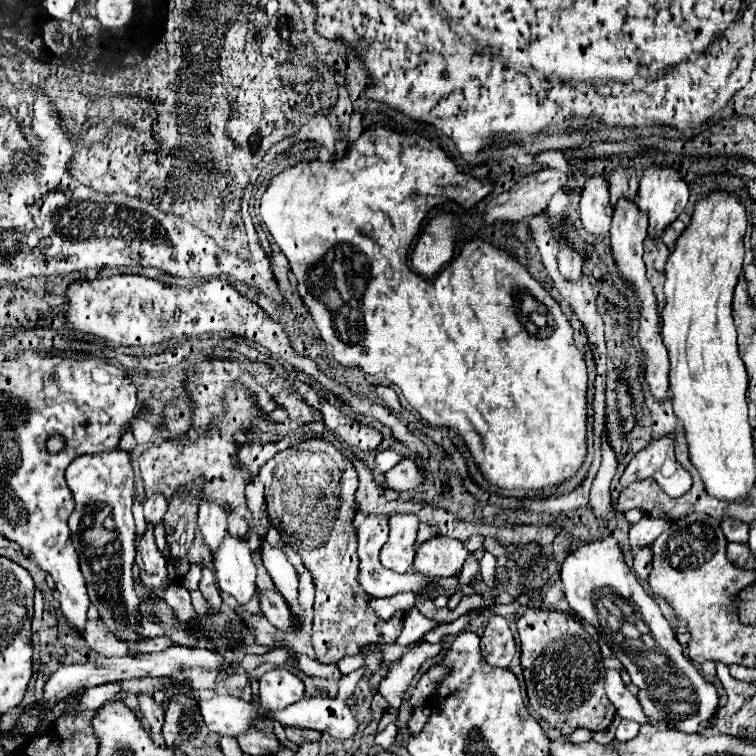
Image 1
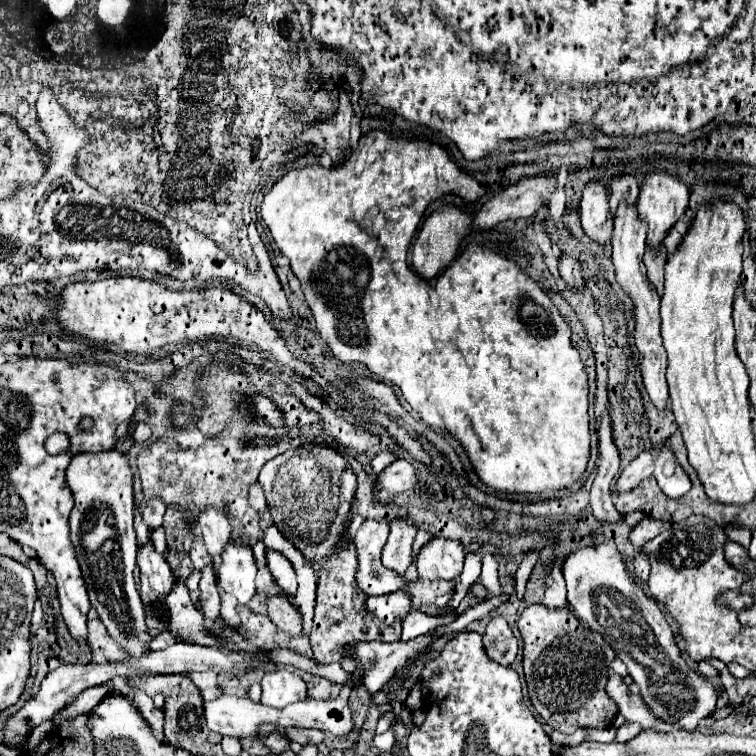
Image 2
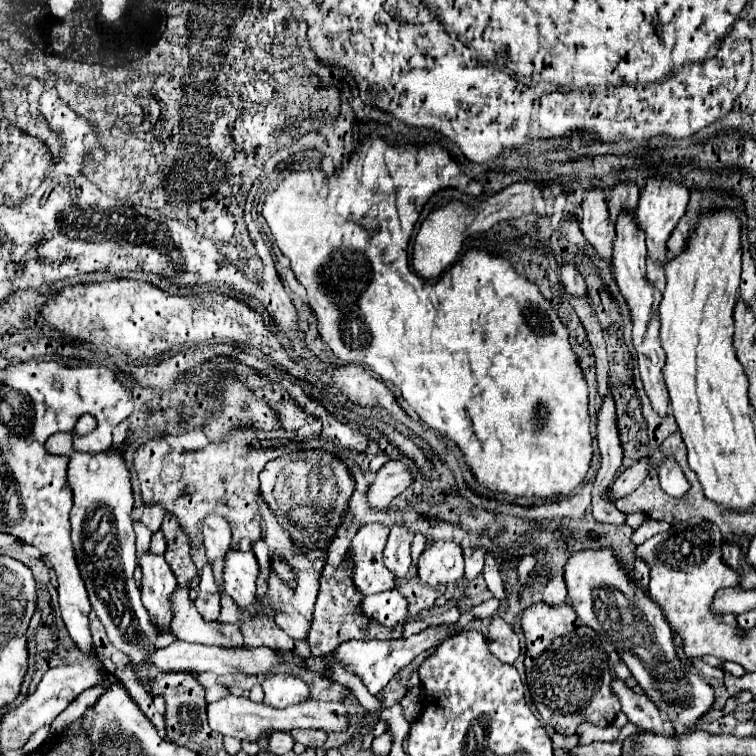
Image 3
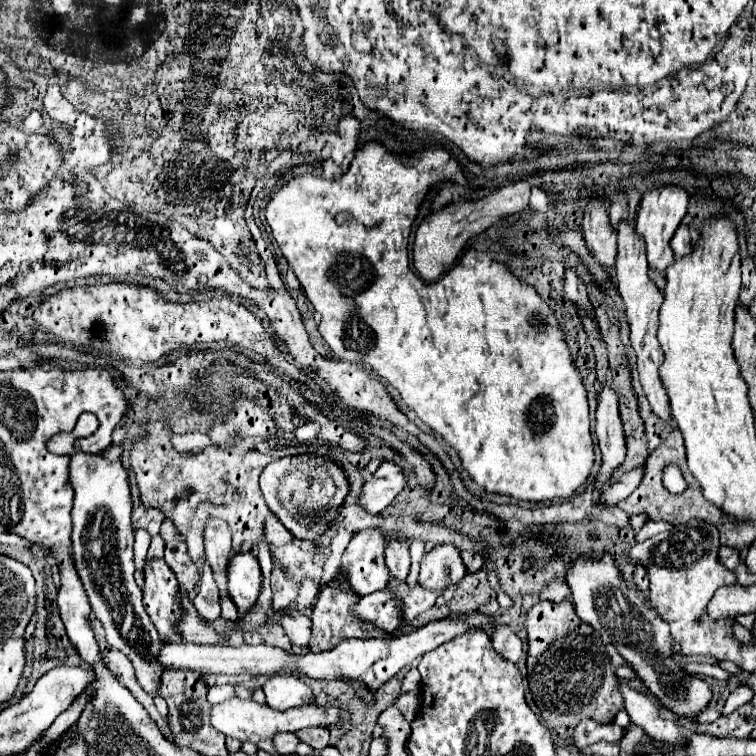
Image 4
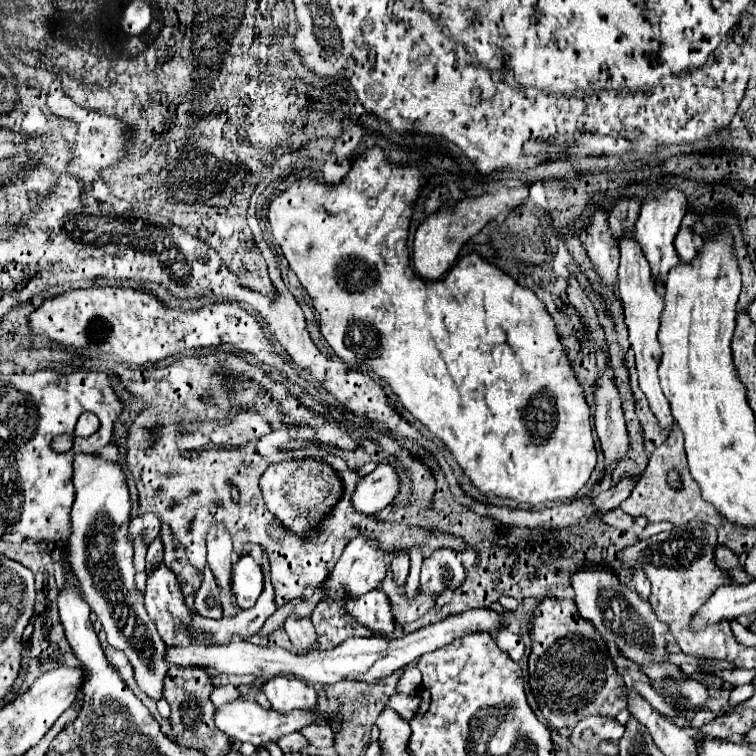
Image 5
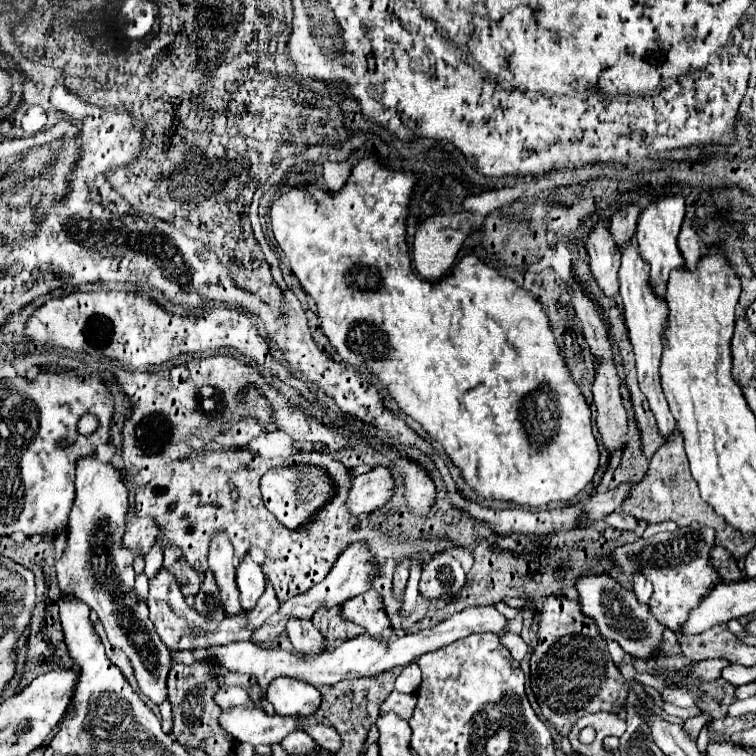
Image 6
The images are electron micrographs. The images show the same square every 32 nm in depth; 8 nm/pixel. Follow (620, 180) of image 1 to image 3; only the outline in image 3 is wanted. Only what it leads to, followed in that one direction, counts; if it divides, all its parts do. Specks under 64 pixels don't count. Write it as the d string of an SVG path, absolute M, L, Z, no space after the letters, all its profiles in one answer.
M618 184L612 194L610 194L610 220L616 224L618 216L622 212L634 212L638 206L638 198L640 198L640 190L636 188L636 184Z

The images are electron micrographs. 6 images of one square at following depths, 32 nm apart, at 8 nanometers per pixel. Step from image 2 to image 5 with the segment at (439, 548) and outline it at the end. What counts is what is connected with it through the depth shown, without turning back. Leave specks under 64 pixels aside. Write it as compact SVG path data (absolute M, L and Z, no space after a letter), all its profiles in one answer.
M450 548L432 552L422 562L422 574L420 574L420 590L432 596L440 596L444 590L462 586L466 578L466 572L456 558L456 552Z

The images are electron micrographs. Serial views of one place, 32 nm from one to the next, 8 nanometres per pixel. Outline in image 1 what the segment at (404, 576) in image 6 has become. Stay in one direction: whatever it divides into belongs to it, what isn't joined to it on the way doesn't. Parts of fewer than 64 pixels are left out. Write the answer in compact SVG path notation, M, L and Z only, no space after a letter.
M392 514L390 518L390 536L380 552L384 568L406 572L414 560L418 520L414 514Z

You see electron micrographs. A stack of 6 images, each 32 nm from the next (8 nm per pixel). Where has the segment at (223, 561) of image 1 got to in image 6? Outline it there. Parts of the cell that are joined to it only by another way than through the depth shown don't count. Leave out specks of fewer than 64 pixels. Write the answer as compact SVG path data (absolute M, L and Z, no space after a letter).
M246 556L236 566L236 584L238 584L238 590L240 590L242 606L246 610L254 610L260 596L264 594L266 582L264 582L264 574L262 574L260 564L256 564L250 556Z

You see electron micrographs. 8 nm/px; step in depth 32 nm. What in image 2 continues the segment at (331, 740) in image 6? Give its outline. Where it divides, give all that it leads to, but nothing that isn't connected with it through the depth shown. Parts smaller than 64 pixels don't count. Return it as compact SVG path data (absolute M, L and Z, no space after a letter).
M290 728L286 734L290 736L292 742L298 742L302 746L306 746L306 744L318 746L324 740L324 732L320 732L320 730L296 730L296 728Z

